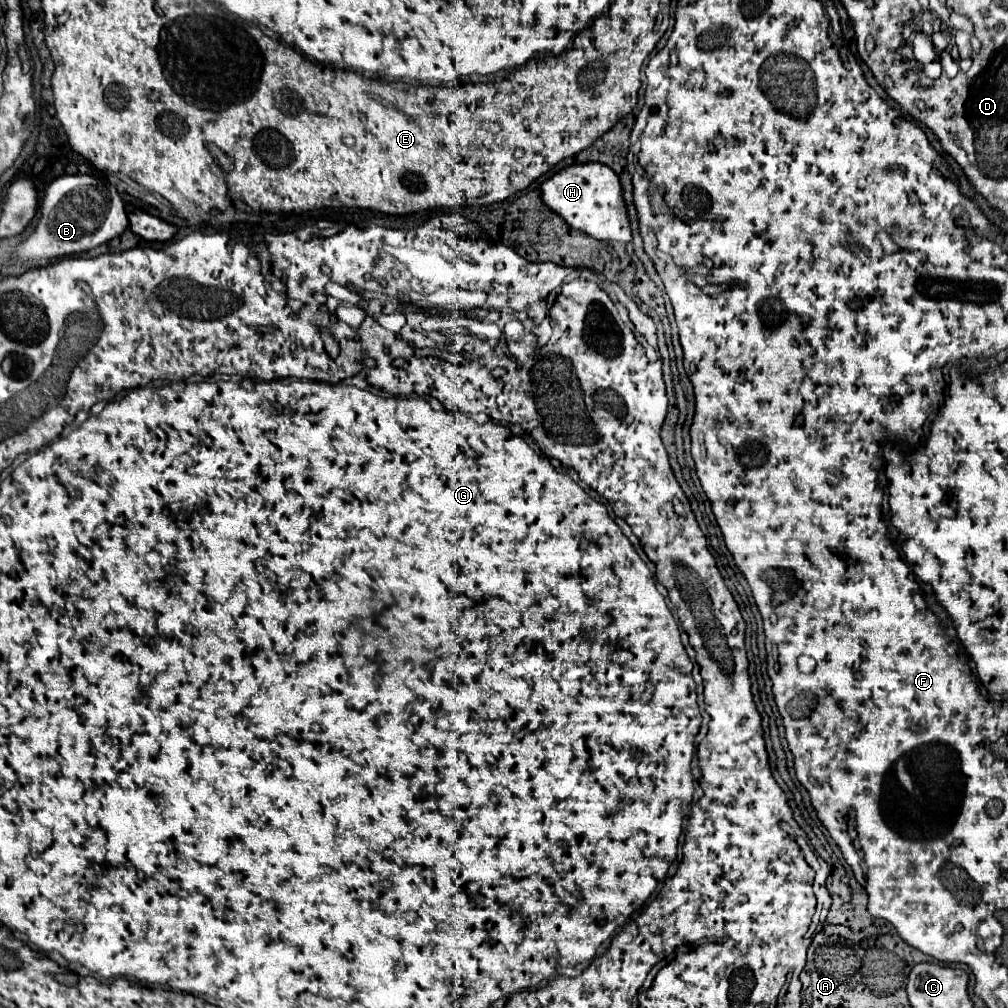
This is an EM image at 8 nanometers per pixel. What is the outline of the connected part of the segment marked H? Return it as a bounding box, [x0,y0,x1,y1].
[541,162,631,242]

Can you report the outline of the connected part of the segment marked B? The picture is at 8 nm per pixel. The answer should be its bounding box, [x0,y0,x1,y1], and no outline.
[13,176,129,264]

